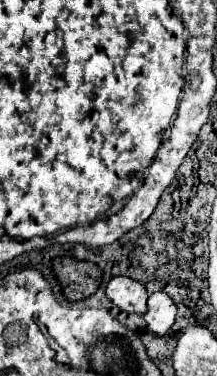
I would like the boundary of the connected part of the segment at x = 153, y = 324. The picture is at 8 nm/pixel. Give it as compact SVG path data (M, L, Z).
M159 291L159 293L149 295L147 305L149 305L149 311L143 317L147 321L149 331L153 331L157 335L167 335L175 323L175 315L177 315L177 307L175 307L173 299L167 293Z

